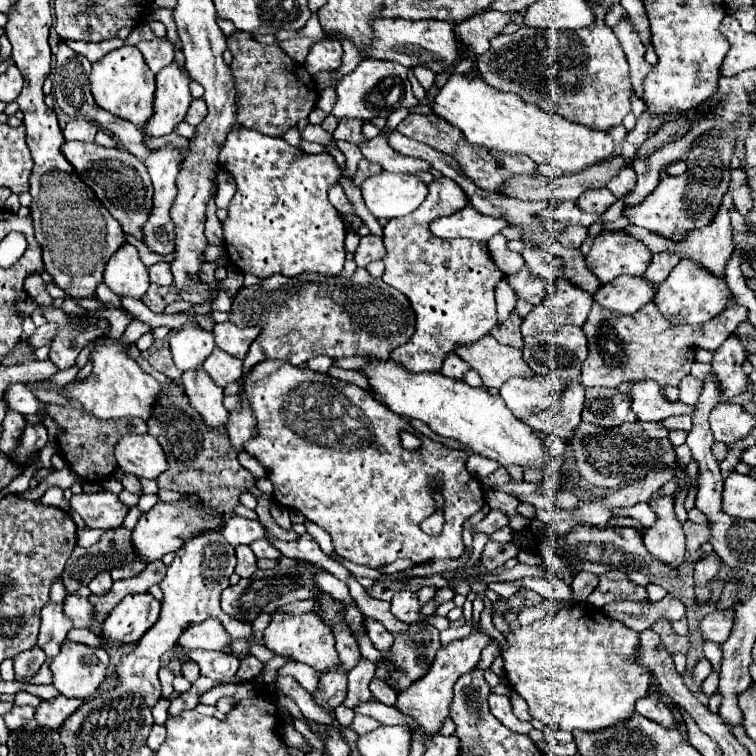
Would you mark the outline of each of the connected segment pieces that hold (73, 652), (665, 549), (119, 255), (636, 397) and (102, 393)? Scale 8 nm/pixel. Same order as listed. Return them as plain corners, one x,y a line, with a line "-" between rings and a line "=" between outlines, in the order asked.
64,641
50,665
54,677
52,685
64,697
88,699
108,679
108,663
110,657
104,649
=
666,495
662,499
650,499
658,521
646,531
644,545
652,557
662,561
672,569
680,569
686,561
686,545
682,525
674,517
674,497
=
124,243
108,261
104,283
120,297
140,299
148,289
148,267
142,263
134,245
=
638,381
632,391
632,411
640,421
662,421
674,415
694,415
694,405
668,401
664,389
656,381
=
114,343
114,345
100,345
92,351
90,355
94,369
90,373
90,377
86,379
78,379
74,383
66,383
66,385
54,385
52,381
34,381
34,383
26,383
26,387
30,391
40,391
40,389
48,389
54,393
60,393
68,399
76,399
86,413
98,417
98,419
120,419
120,417
140,417
144,421
150,419
156,401
162,397
162,387
160,383
150,377
148,373
144,373
138,363
134,359
130,359
124,351
122,343

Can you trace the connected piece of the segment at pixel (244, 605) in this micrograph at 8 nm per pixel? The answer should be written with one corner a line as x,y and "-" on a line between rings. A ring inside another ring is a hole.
280,557
278,565
274,569
266,569
266,571
256,571
252,577
248,579
240,579
236,585
230,585
222,591
222,611
232,615
238,621
254,621
254,617
262,611
266,613
274,613
278,607
286,605
286,603
294,603
294,601
304,601
314,597
314,591
318,589
316,583
316,573
318,573
318,565
314,563
302,563
302,569
306,573
306,577
300,577
300,561
298,559
290,559
290,557

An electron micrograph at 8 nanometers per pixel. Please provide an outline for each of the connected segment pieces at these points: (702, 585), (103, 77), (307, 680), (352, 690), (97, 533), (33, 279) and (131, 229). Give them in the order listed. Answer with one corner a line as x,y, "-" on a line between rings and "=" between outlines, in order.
716,553
702,555
696,561
696,565
694,565
694,583
696,583
694,591
696,591
696,597
701,604
705,604
711,599
710,581
716,579
716,575
720,573
720,567
722,567
722,561
718,559
=
124,45
106,53
102,59
92,63
90,87
98,107
134,123
140,131
146,131
150,115
154,115
154,73
146,67
142,53
136,47
=
286,663
284,667
278,669
277,674
280,675
292,675
302,689
306,689
310,695
314,695
318,689
320,689
320,677
318,671
314,671
312,667
306,667
304,663
=
360,657
358,665
348,673
348,695
344,699
344,705
354,709
360,703
372,699
372,693
368,689
372,677
374,677
376,665
372,661
368,661
366,657
=
80,529
78,531
78,545
82,545
82,547
90,547
90,545
94,545
94,543
98,543
98,539
102,537
102,529
=
30,274
24,283
28,295
39,305
50,305
53,299
44,288
44,280
38,274
=
70,141
62,145
62,153
72,163
74,171
84,179
88,187
94,189
96,197
102,201
102,205
112,213
114,219
122,223
122,229
144,243
142,239
142,223
146,223
152,207
152,181
142,161
138,161
130,151
126,149
108,149
98,143
80,143

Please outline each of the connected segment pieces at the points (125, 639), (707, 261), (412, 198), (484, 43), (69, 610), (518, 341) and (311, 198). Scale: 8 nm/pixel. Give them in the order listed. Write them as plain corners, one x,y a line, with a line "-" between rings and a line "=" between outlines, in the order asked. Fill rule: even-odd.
150,593
126,595
106,617
102,637
120,643
136,643
160,615
160,601
=
726,193
718,213
714,215
714,221
710,225
702,227
702,231
700,229
698,231
690,231
688,237
679,243
674,243
670,239
652,234
647,229
635,225
629,225
625,228
625,231
642,241
653,254
668,250
670,253
680,255
680,259
688,259
688,261
704,267
706,271
710,271
710,275
714,275
718,279
726,279
726,265
728,265
728,261
732,257
732,251
734,251
734,245
732,245
732,225
730,225
730,215
728,215
730,207
732,207
732,197
=
412,173
374,175
362,183
362,197
376,219
394,219
412,213
426,199
426,185
=
486,11
482,15
474,15
456,27
460,41
466,45
468,55
482,55
488,51
494,35
500,35
502,29
512,23
516,13
504,11
=
66,595
64,613
74,623
74,627
88,627
90,617
92,617
92,605
84,597
=
508,317
502,325
500,325
500,329
498,327
494,327
492,331
490,331
490,335
494,337
494,339
498,339
500,343
504,343
504,345
510,345
510,347
522,347
524,345
524,341
522,341
522,335
520,335
520,323
522,323
522,319
520,317
=
238,127
228,133
218,159
220,167
226,169
236,181
236,195
232,197
228,219
222,223
222,227
228,257
242,273
256,275
258,279
266,279
274,273
288,277
302,273
318,273
330,277
340,275
346,261
346,227
340,221
338,211
328,201
328,187
338,183
340,177
340,167
330,153
308,155
288,145
284,139
266,137
258,131

